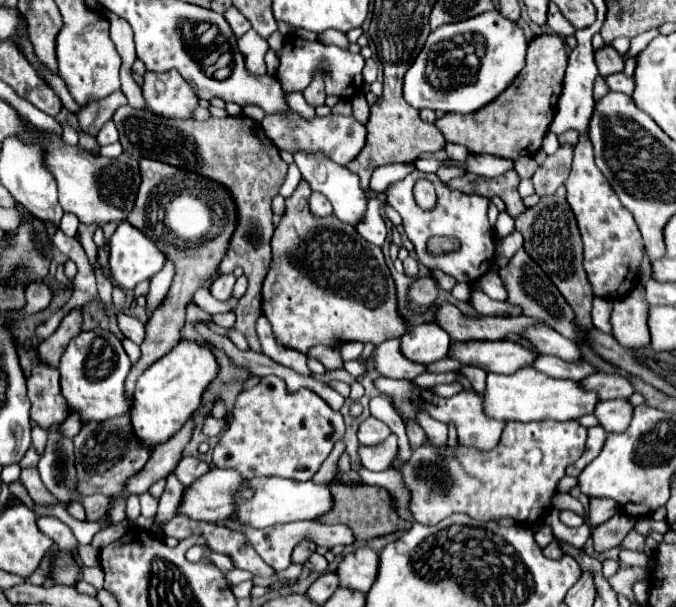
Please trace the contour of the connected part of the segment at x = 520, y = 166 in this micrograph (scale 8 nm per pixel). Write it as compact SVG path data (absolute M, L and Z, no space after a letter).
M525 157L525 159L517 159L513 169L517 171L519 177L531 177L535 173L535 169L537 169L537 163L535 163L533 157Z

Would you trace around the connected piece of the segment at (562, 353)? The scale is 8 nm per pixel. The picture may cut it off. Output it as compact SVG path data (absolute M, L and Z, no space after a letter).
M543 323L529 327L529 331L525 331L525 339L533 347L537 347L539 353L545 353L545 355L555 355L565 361L577 361L581 357L581 351L573 341L565 339L563 335L559 335L557 331L553 331Z

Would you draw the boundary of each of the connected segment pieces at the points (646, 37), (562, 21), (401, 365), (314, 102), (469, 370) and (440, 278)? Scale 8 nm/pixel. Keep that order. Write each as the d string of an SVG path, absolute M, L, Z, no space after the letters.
M655 27L655 29L649 29L649 31L641 33L641 35L637 35L637 37L631 41L631 49L629 49L629 53L627 53L625 57L639 55L639 53L645 49L645 45L647 45L651 39L655 39L657 35L659 35L659 29L657 29L657 27Z
M553 2L549 3L547 13L547 25L561 37L567 37L571 33L575 33L575 29L569 25L569 21L561 15L561 11Z
M389 339L381 345L375 347L373 351L373 361L375 361L375 369L391 379L413 379L421 373L427 371L427 365L421 363L413 363L409 359L405 359L405 355L401 355L401 341L399 339Z
M317 75L313 79L313 83L303 91L303 97L311 107L317 107L317 105L325 103L327 95L325 95L325 87L323 87L323 77L321 75Z
M463 367L463 369L461 369L461 373L469 379L471 387L473 387L477 393L485 391L485 377L487 377L487 371L477 369L477 367Z
M435 269L435 271L429 271L429 275L439 283L439 287L441 287L443 291L451 291L451 289L455 287L455 283L457 283L453 277L449 277L449 275L445 275L443 271L437 271L437 269Z

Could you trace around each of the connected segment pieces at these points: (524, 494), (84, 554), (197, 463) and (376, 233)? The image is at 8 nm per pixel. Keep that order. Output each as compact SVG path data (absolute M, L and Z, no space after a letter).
M508 421L499 445L491 451L477 451L475 447L465 447L461 443L457 447L437 447L427 441L421 447L411 449L409 461L399 461L399 457L395 457L391 467L401 471L403 483L411 493L409 511L421 525L437 525L453 513L467 513L479 521L509 517L517 525L533 529L533 525L541 523L551 511L557 483L566 475L567 465L581 457L585 439L587 429L577 421Z
M79 545L79 557L83 565L99 565L99 551L91 545Z
M183 457L173 473L177 475L177 479L185 487L189 487L189 485L193 485L199 479L199 475L205 475L209 469L211 467L203 459L199 459L199 457Z
M385 193L379 195L379 197L375 197L375 199L369 199L367 211L365 211L365 219L359 225L355 225L355 229L359 231L359 235L363 239L367 239L369 243L379 245L379 247L383 245L385 235L387 235L383 219L377 219L377 209L379 209L381 203L385 203Z

